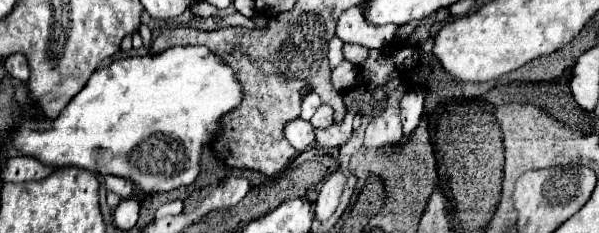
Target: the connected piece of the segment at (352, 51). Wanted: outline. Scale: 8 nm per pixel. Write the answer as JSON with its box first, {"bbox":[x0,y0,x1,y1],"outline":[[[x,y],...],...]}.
{"bbox":[343,45,369,65],"outline":[[[345,45],[343,47],[345,59],[351,61],[353,65],[361,65],[367,59],[367,53],[369,53],[369,49],[367,47],[361,47],[361,45]]]}

